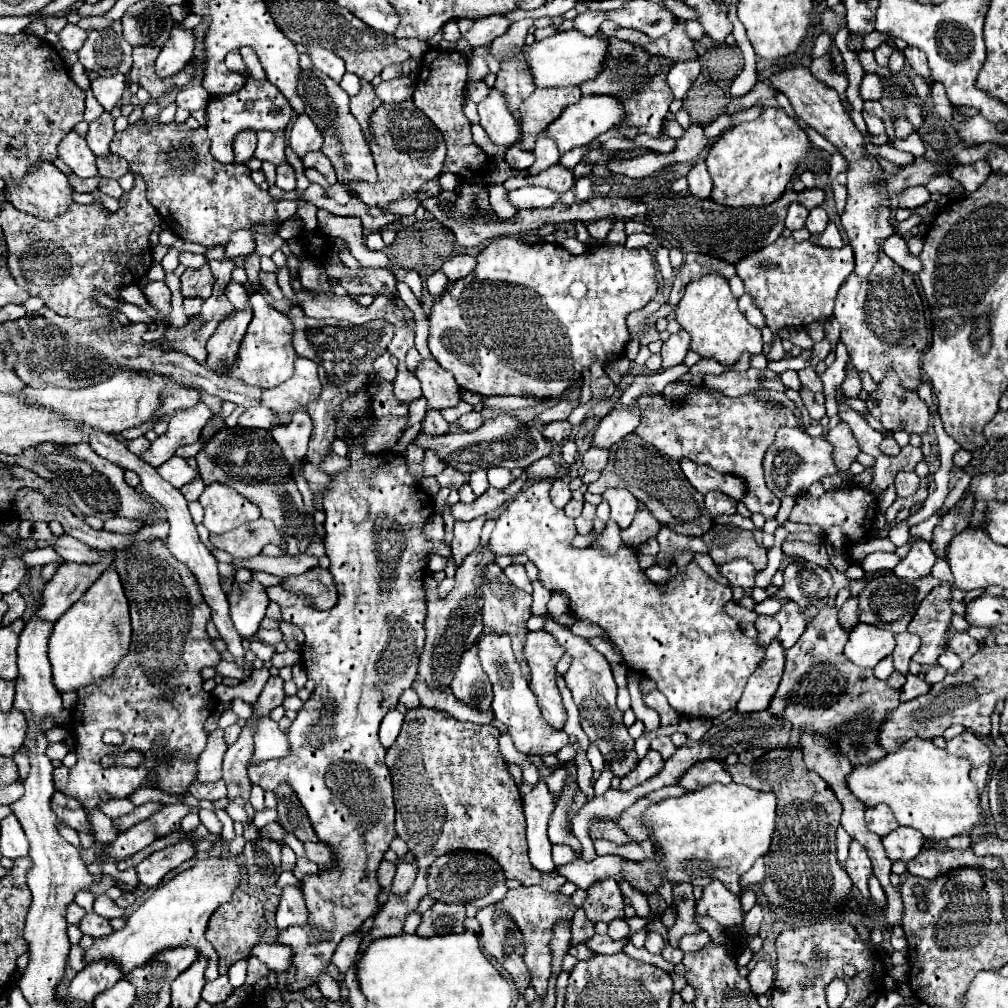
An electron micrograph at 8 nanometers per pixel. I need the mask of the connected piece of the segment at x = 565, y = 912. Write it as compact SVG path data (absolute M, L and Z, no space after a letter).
M520 886L517 889L509 889L506 898L498 902L500 910L506 910L512 920L520 926L524 934L524 944L526 944L526 954L524 962L532 974L532 986L536 988L536 994L544 998L544 992L548 990L548 978L550 978L550 968L552 968L552 950L550 950L550 940L552 940L552 930L554 924L560 920L572 920L574 910L570 910L570 896L564 896L560 892L546 892L539 886Z

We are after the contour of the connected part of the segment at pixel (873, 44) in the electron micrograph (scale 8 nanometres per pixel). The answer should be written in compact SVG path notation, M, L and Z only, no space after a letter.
M870 32L870 34L866 34L864 36L864 50L874 50L874 48L878 48L882 42L886 42L888 38L892 38L890 34L880 34L880 32Z

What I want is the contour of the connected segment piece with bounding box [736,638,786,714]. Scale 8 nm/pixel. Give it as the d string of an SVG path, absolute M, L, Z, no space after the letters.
M774 638L766 650L764 660L758 664L756 672L748 678L746 688L742 692L742 698L736 706L736 712L752 714L752 712L760 712L760 710L768 708L768 704L778 688L778 682L782 678L784 652L786 650L780 644L780 640Z

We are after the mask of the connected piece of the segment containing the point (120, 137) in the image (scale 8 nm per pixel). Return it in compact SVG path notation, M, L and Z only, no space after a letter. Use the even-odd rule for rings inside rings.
M136 122L124 132L116 132L110 152L128 160L130 172L140 174L148 186L148 200L160 212L168 230L182 240L202 244L206 248L228 246L236 230L252 230L260 234L276 234L276 200L256 186L244 164L222 164L212 160L206 128L190 130L184 124ZM154 132L168 132L154 146Z

